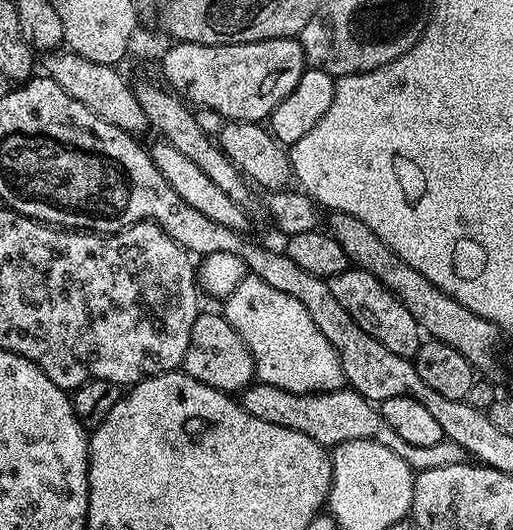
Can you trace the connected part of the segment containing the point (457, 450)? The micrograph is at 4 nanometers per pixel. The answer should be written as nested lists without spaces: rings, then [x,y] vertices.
[[[256,380],[246,389],[239,391],[240,406],[250,416],[258,416],[258,420],[266,420],[266,424],[278,424],[282,428],[294,428],[294,432],[302,432],[302,436],[310,436],[320,446],[331,448],[346,440],[374,440],[390,452],[398,452],[402,460],[413,472],[426,468],[447,468],[449,464],[465,461],[466,453],[458,444],[442,441],[429,444],[428,447],[410,444],[402,440],[390,424],[380,414],[380,407],[375,402],[364,398],[357,390],[345,388],[321,394],[295,394],[286,392],[286,388],[274,388],[274,384]]]

